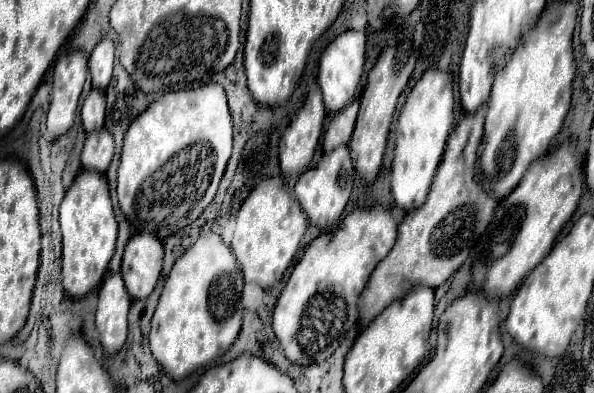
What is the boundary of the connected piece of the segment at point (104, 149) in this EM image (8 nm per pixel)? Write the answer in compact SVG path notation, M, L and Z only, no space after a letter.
M105 128L87 134L81 152L81 166L85 170L95 170L105 174L111 164L111 158L113 158L113 136Z

